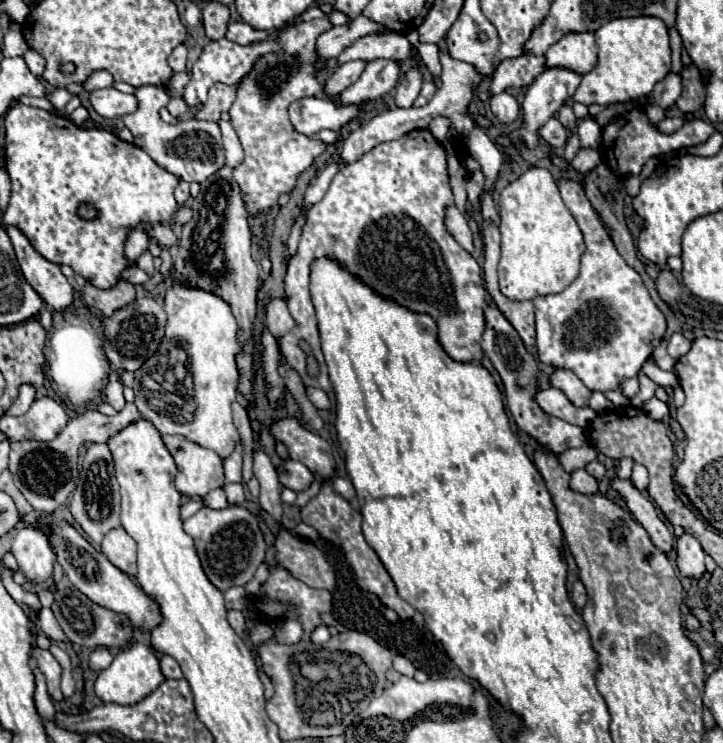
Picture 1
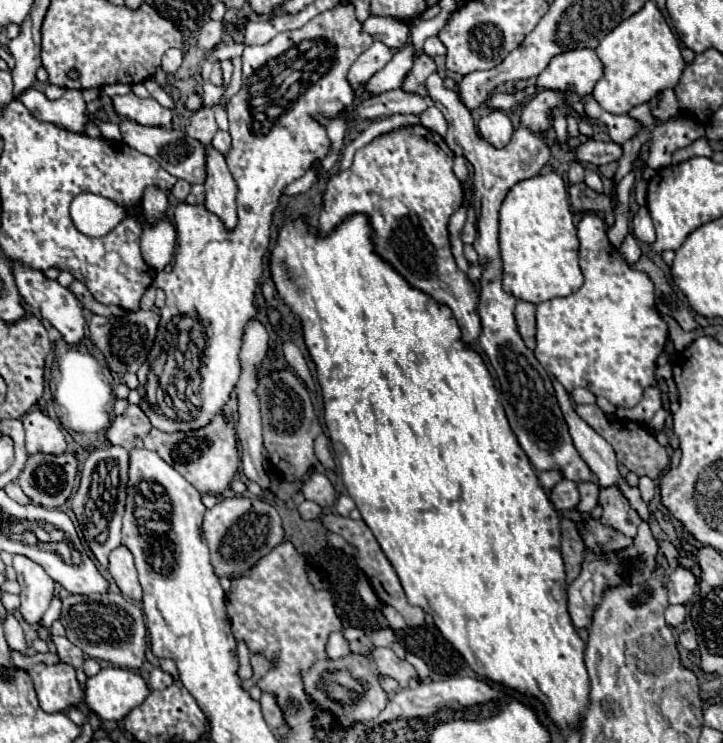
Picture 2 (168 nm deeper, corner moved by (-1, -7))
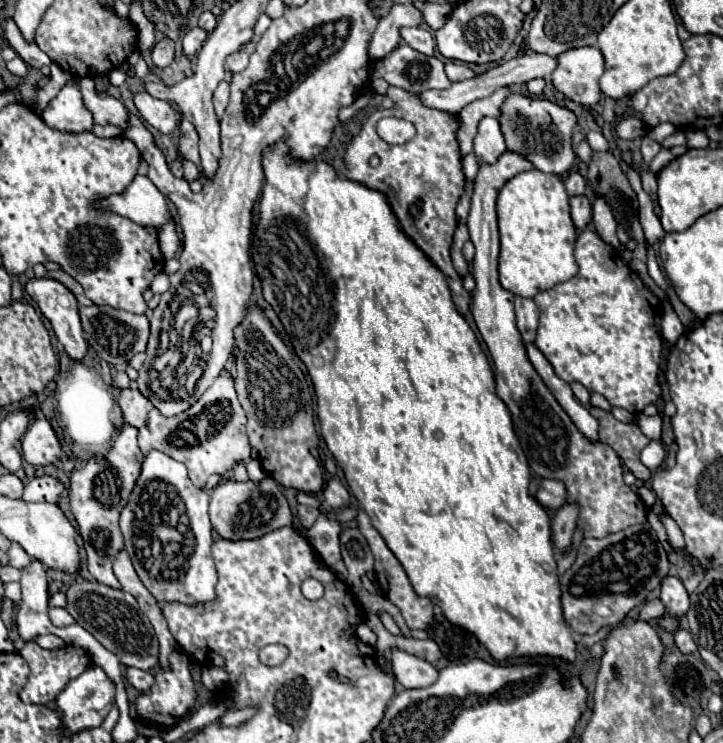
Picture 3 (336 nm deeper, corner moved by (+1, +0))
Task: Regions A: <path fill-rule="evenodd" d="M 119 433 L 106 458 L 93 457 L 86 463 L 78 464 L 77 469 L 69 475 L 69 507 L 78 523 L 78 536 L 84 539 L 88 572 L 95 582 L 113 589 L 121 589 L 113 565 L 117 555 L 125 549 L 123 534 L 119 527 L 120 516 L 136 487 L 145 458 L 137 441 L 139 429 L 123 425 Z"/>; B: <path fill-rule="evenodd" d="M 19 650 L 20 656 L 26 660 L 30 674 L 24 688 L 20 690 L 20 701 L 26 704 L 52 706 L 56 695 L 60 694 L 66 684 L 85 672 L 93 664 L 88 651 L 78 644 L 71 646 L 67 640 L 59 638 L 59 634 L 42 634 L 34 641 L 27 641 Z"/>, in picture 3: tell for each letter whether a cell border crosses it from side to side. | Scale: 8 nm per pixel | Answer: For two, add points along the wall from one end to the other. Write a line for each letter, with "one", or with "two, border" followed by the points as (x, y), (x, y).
A: one
B: two, border (34, 641), (45, 649), (56, 649), (67, 643)

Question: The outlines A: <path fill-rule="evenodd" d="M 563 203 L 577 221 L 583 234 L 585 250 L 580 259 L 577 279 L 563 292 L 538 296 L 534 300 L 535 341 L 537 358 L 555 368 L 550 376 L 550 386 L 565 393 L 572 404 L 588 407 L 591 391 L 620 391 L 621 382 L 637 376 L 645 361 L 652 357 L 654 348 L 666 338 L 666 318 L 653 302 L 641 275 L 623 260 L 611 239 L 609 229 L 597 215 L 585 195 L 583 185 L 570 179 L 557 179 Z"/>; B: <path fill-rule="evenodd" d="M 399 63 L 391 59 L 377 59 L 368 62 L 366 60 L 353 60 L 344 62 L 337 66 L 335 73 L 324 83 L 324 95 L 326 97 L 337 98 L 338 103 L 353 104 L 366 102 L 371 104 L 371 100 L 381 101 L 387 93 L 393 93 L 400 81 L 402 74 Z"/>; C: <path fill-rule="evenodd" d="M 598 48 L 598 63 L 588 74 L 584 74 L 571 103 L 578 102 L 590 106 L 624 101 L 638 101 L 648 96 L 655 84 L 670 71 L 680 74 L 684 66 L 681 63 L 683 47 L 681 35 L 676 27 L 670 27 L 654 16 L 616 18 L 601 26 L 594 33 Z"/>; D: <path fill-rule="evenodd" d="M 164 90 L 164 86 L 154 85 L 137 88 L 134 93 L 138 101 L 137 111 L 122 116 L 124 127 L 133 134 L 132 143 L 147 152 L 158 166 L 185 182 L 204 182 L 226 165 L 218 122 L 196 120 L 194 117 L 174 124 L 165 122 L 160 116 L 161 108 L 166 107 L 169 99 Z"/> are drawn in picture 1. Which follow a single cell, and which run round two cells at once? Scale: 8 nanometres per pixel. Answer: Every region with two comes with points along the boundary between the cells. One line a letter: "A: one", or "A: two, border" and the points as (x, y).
A: two, border (555, 369), (570, 369), (591, 390)
B: two, border (368, 62), (358, 78), (348, 85), (337, 97)
C: two, border (669, 28), (667, 31), (671, 51), (671, 70)
D: one

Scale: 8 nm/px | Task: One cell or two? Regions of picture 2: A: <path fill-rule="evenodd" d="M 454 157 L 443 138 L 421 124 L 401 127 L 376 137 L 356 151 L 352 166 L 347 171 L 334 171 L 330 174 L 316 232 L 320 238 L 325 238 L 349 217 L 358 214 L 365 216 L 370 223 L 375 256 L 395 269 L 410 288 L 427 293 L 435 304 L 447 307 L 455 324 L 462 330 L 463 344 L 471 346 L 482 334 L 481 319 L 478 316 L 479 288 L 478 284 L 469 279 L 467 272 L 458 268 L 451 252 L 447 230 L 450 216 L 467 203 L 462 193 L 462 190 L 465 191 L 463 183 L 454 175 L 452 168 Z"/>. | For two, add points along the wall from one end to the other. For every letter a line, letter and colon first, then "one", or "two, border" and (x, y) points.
A: one

